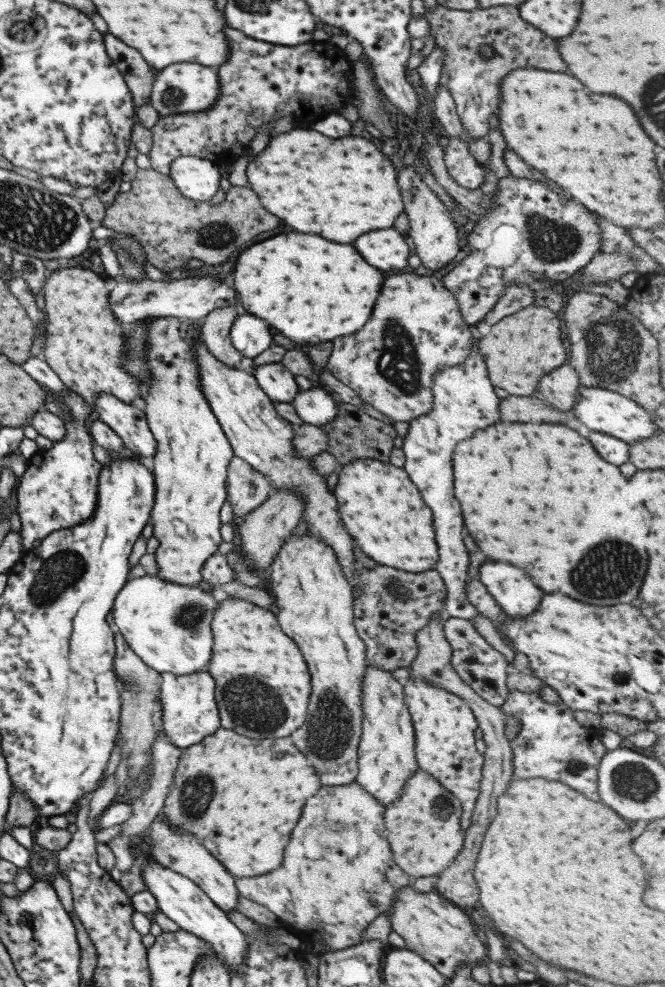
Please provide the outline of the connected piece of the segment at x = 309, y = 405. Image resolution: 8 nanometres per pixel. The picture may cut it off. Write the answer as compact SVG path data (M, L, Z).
M313 387L298 391L291 405L304 423L322 426L329 423L338 414L338 404L331 392L323 387Z

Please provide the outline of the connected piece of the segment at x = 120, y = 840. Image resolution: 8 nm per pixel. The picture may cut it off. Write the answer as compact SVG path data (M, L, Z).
M159 734L152 748L153 762L151 763L151 781L145 788L146 792L135 800L131 807L133 808L133 815L123 824L122 831L108 843L108 846L114 851L116 864L115 867L121 872L127 872L130 870L134 862L132 846L135 841L144 837L149 829L149 824L156 818L156 815L163 810L163 806L166 800L166 795L170 791L170 786L174 782L174 773L177 771L176 767L180 762L183 749L174 746L168 741L166 734Z

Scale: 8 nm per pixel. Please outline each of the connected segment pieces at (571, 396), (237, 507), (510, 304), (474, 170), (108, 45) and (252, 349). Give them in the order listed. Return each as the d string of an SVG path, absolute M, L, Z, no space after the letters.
M570 364L560 366L558 370L552 370L538 382L538 392L542 394L542 400L548 406L554 406L564 412L572 410L576 396L578 396L578 374L574 374L574 368Z
M234 455L227 470L227 495L235 521L258 508L274 488L265 474Z
M518 283L513 288L506 288L502 296L498 299L496 308L490 311L483 320L489 325L496 324L504 316L510 316L510 314L515 314L526 306L534 305L534 301L534 289Z
M462 142L445 149L445 166L449 176L458 186L478 189L483 185L486 173L484 167L469 152Z
M106 34L103 38L106 53L130 89L135 108L148 104L156 76L154 69L144 62L138 50L126 46L122 40L114 38L112 34Z
M244 310L235 318L230 329L232 344L246 358L256 358L264 350L268 350L272 344L273 335L268 326L254 316L246 316Z

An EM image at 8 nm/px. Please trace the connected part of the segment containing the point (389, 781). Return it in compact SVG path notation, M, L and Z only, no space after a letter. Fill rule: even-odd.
M368 665L362 681L362 734L359 742L358 766L355 778L378 802L397 801L406 780L419 769L415 757L415 728L405 703L403 686L389 670Z

